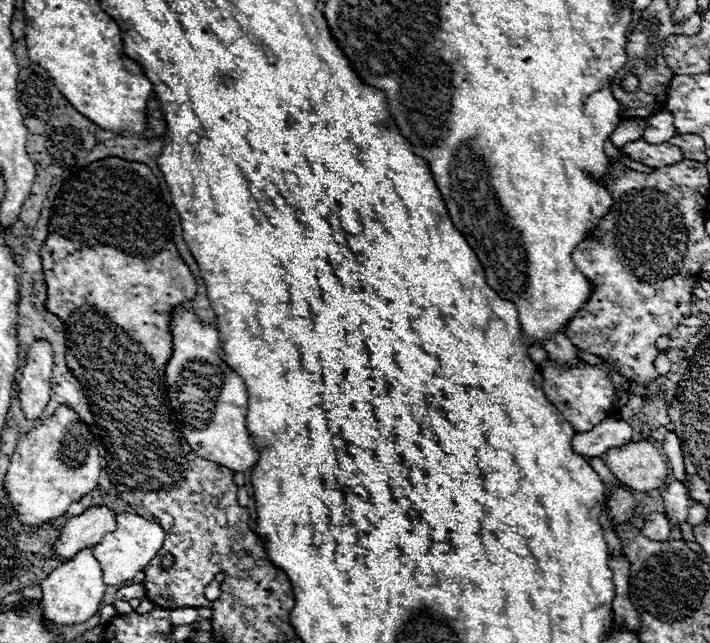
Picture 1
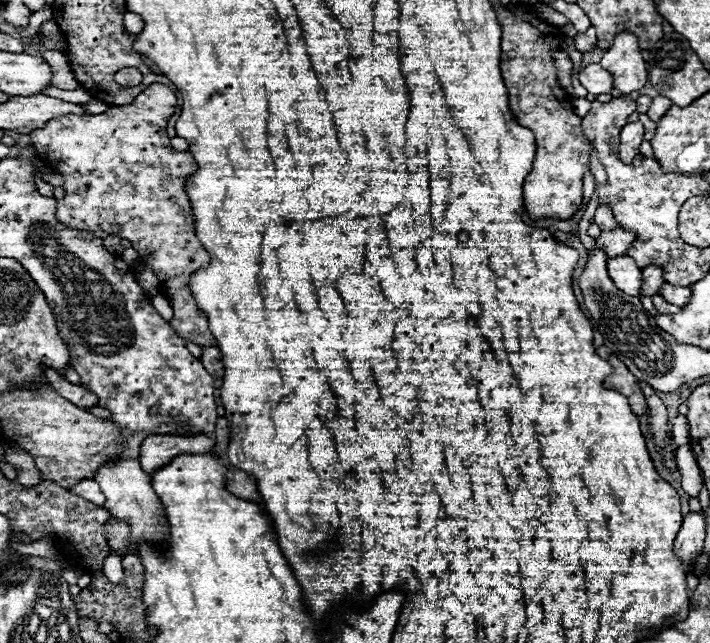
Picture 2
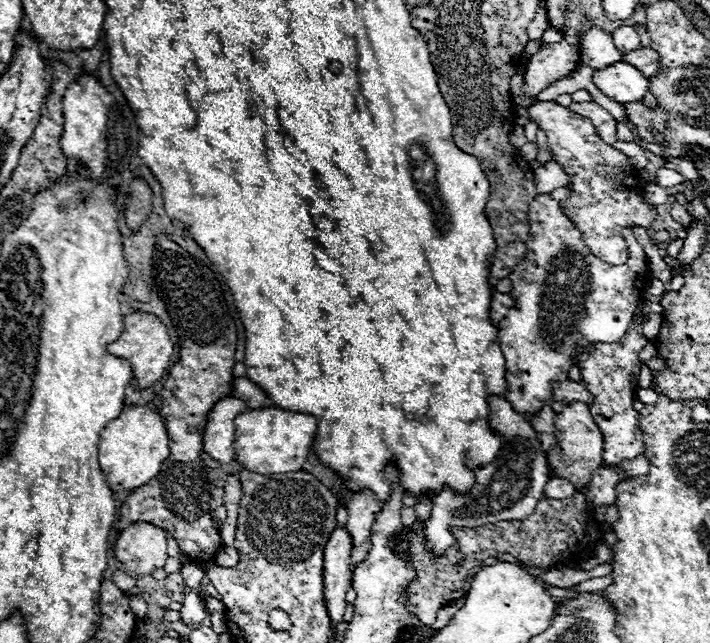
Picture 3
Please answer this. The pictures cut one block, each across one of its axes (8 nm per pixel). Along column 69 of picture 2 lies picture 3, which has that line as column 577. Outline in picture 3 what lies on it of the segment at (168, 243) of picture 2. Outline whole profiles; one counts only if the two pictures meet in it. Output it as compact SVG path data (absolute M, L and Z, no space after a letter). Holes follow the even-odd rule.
M536 100L528 112L532 120L546 132L548 146L552 148L556 162L572 178L572 184L568 186L572 190L572 196L566 202L560 202L564 214L582 232L584 242L594 256L608 264L624 264L628 258L628 248L624 244L624 238L620 238L620 230L634 224L646 228L656 218L656 210L650 208L638 192L636 168L622 152L614 150L596 136L596 130L588 118L570 112L558 102Z

